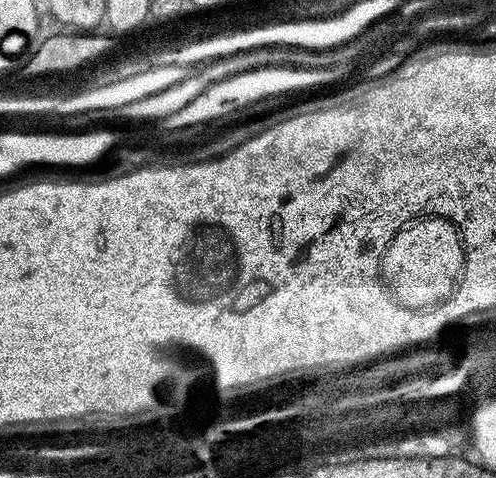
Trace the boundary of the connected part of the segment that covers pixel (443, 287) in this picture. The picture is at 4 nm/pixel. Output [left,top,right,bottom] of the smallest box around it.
[380,215,466,310]

